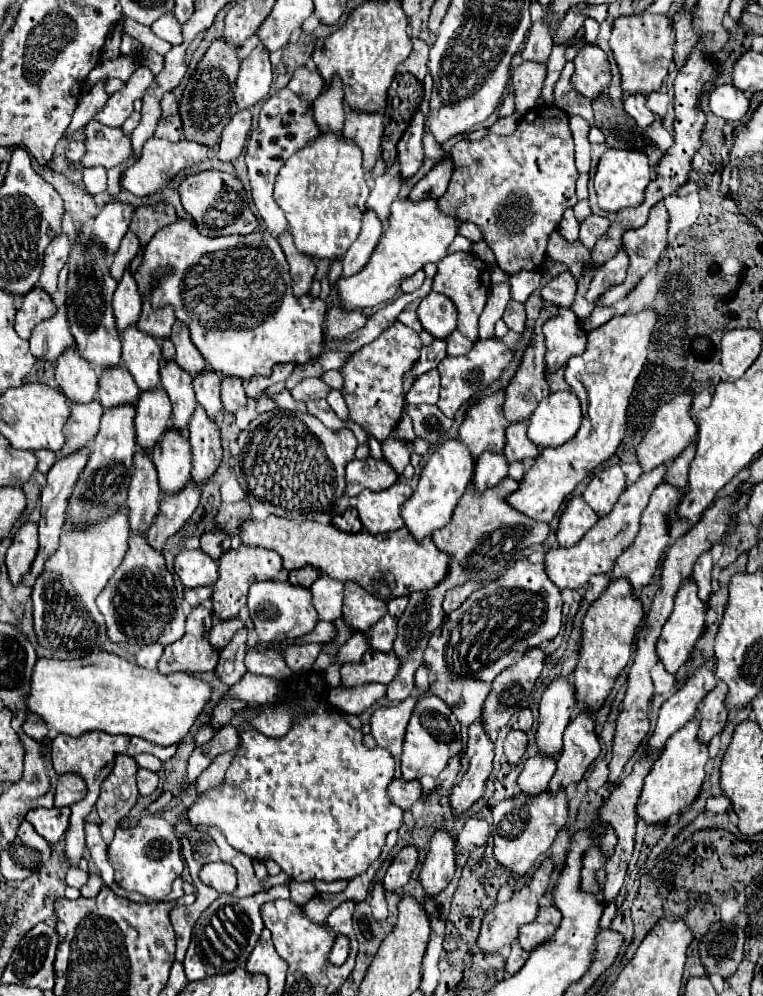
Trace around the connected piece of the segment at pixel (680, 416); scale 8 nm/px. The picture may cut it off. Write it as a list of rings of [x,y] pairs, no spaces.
[[[683,392],[657,410],[651,430],[645,434],[645,438],[637,446],[637,458],[639,458],[639,464],[643,466],[643,472],[649,472],[663,462],[675,460],[693,442],[697,434],[697,424],[691,418],[691,400],[693,400],[693,394]]]

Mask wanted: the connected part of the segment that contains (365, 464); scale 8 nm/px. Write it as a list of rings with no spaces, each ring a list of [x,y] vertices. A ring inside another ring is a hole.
[[[371,456],[365,460],[351,460],[345,468],[345,478],[347,478],[345,486],[347,496],[357,496],[365,488],[379,492],[397,482],[397,474],[387,462],[373,460]]]

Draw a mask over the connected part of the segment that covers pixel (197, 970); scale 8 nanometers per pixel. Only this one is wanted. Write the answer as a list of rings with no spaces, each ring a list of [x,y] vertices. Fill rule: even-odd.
[[[273,886],[261,894],[253,894],[247,898],[235,898],[233,894],[221,894],[207,910],[201,914],[193,928],[193,938],[185,956],[185,974],[189,980],[203,980],[215,974],[227,974],[233,968],[241,968],[245,958],[249,958],[249,950],[257,944],[257,938],[263,930],[263,920],[259,908],[277,898],[289,898],[289,886]]]

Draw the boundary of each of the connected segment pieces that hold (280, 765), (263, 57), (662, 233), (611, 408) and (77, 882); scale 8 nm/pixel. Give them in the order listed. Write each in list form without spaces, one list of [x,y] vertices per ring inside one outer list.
[[[317,674],[317,680],[297,676],[297,680],[289,684],[285,700],[299,696],[307,710],[305,716],[297,718],[293,728],[279,740],[269,740],[247,726],[241,734],[241,750],[227,768],[225,780],[209,788],[187,808],[191,824],[219,830],[237,852],[249,858],[275,860],[281,870],[297,882],[351,880],[363,874],[369,864],[379,858],[385,836],[403,824],[403,810],[387,796],[387,786],[395,774],[393,756],[379,746],[373,750],[365,748],[361,742],[363,732],[351,728],[335,708],[329,708],[323,698],[323,688],[323,674]]]
[[[257,46],[245,60],[241,60],[241,72],[235,86],[235,104],[239,110],[255,106],[267,98],[273,80],[273,66],[265,46]]]
[[[659,202],[657,206],[653,206],[653,210],[651,210],[649,220],[647,220],[645,226],[641,226],[641,228],[637,228],[637,230],[627,230],[627,232],[623,234],[622,247],[625,252],[627,252],[627,256],[629,256],[627,278],[625,278],[621,284],[613,286],[609,292],[605,292],[605,294],[599,298],[597,306],[611,306],[611,304],[615,304],[617,300],[625,298],[625,296],[629,294],[629,290],[639,282],[639,278],[643,278],[643,276],[659,262],[661,254],[663,254],[665,248],[667,248],[667,220],[669,220],[669,214],[667,214],[663,202]]]
[[[643,310],[639,314],[611,318],[601,328],[589,332],[585,352],[569,358],[565,370],[565,380],[581,400],[583,424],[565,446],[541,450],[533,468],[519,482],[519,488],[505,498],[509,506],[529,518],[549,524],[565,496],[571,494],[573,488],[585,480],[595,466],[615,454],[627,430],[629,396],[647,358],[647,346],[655,322],[657,314],[653,310]]]
[[[69,868],[67,870],[67,884],[81,888],[87,882],[87,872],[83,872],[81,868]]]

